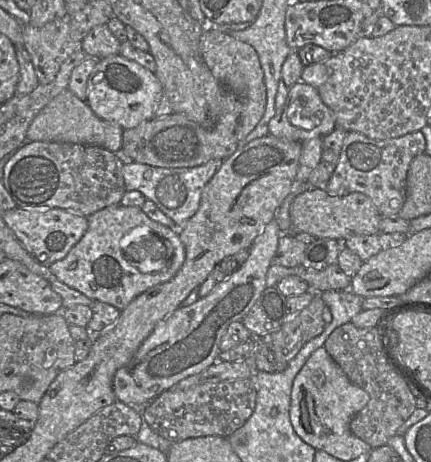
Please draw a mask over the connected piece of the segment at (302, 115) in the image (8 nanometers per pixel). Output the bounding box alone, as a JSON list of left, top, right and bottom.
[268,80,336,184]

